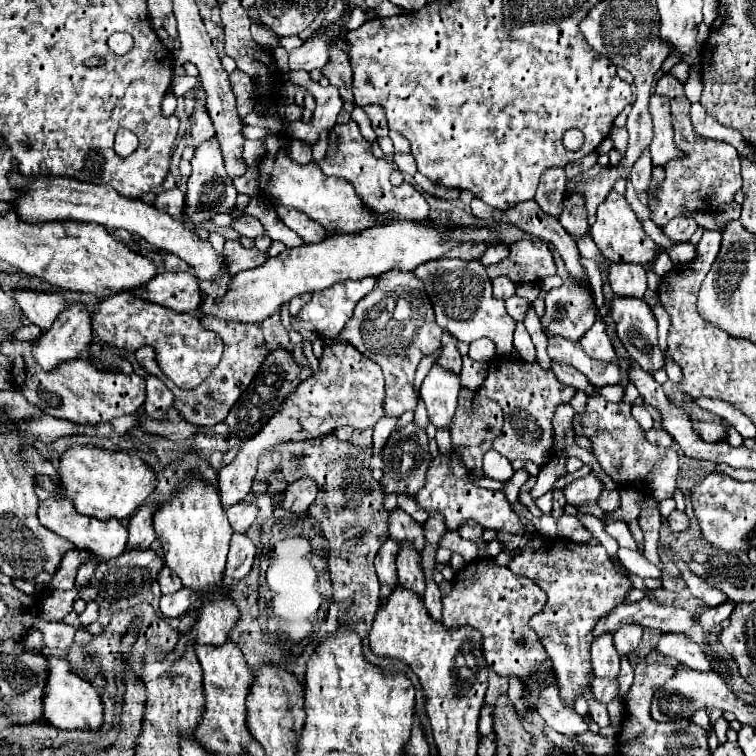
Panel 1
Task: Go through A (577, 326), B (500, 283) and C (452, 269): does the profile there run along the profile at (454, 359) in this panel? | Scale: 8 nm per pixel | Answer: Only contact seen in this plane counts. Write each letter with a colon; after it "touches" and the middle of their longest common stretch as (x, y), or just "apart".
A: apart
B: apart
C: touches (451, 334)

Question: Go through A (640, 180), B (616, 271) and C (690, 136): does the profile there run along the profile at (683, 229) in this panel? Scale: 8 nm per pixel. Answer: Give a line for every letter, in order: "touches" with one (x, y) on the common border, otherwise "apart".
A: apart
B: apart
C: touches (672, 218)

